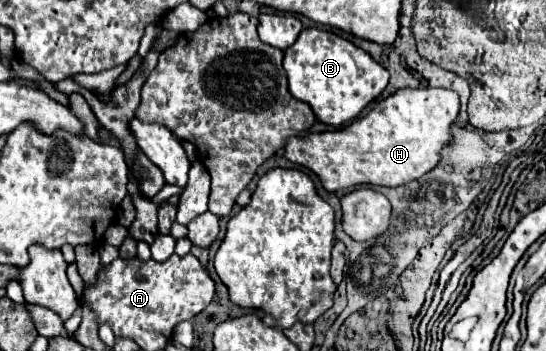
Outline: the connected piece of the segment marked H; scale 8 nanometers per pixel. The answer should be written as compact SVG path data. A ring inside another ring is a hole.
M400 89L348 127L290 137L284 155L288 161L312 169L326 191L352 189L366 183L398 187L420 179L436 167L440 149L450 141L450 125L458 111L458 93L450 89Z

